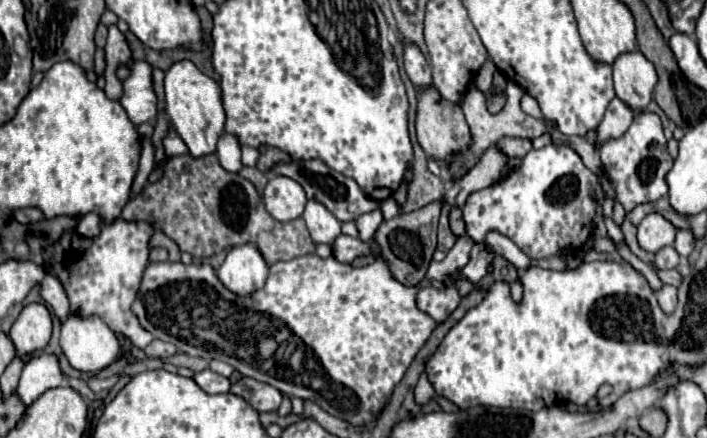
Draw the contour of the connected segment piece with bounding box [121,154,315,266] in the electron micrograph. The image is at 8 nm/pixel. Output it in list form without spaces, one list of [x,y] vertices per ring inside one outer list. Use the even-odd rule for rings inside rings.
[[[215,154],[203,160],[189,160],[189,164],[167,164],[161,180],[147,184],[135,198],[131,198],[121,216],[133,222],[151,218],[157,220],[161,232],[175,240],[181,252],[189,252],[197,258],[221,252],[223,238],[225,248],[255,242],[269,266],[279,260],[315,254],[315,244],[309,238],[303,218],[287,224],[271,218],[253,184],[239,174],[223,170]]]

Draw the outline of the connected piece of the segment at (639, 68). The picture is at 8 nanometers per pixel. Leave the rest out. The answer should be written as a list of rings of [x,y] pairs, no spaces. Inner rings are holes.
[[[637,50],[621,54],[613,62],[613,84],[617,98],[623,100],[635,114],[641,114],[653,100],[657,74],[653,64]]]

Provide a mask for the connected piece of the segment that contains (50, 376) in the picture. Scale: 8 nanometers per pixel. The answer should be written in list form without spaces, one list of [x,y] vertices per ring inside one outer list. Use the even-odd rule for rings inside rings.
[[[43,352],[39,358],[33,358],[25,364],[15,394],[21,400],[21,404],[29,406],[45,390],[59,386],[70,387],[69,379],[59,368],[57,358],[53,354]]]

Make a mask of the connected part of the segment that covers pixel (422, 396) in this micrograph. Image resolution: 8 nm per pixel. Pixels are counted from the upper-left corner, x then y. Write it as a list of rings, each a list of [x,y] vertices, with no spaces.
[[[423,372],[421,378],[419,378],[419,382],[417,382],[417,388],[415,388],[415,402],[417,402],[417,404],[427,404],[433,396],[435,396],[433,386],[429,384],[427,374]]]

